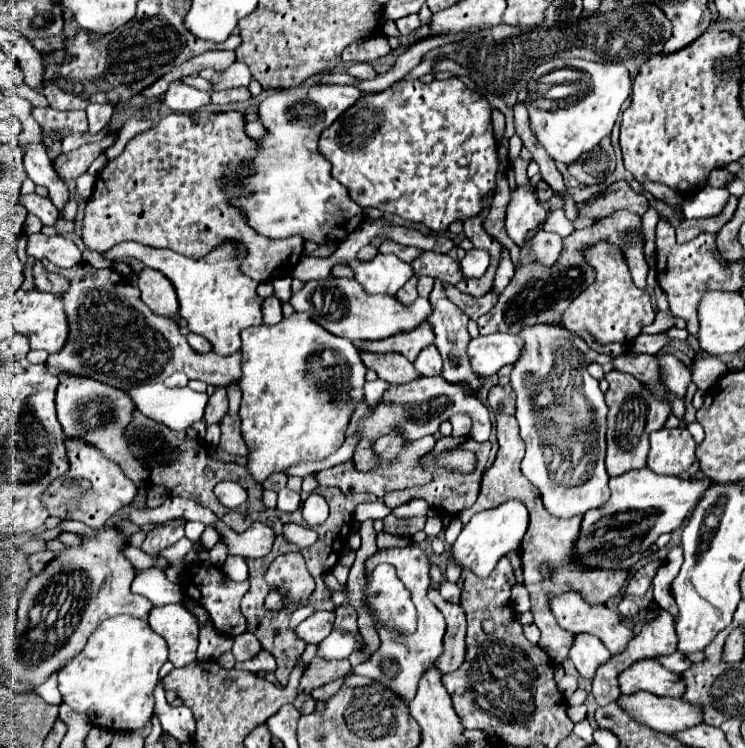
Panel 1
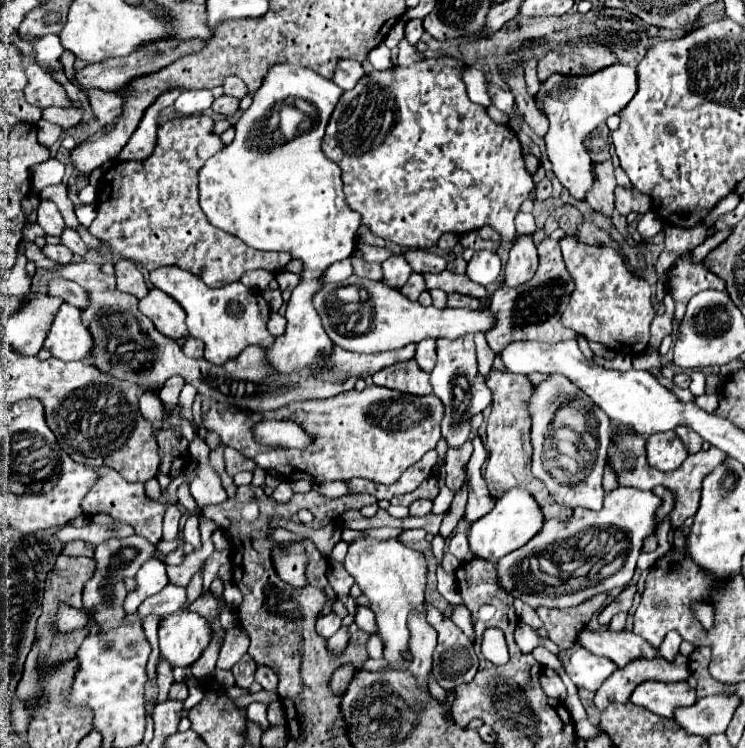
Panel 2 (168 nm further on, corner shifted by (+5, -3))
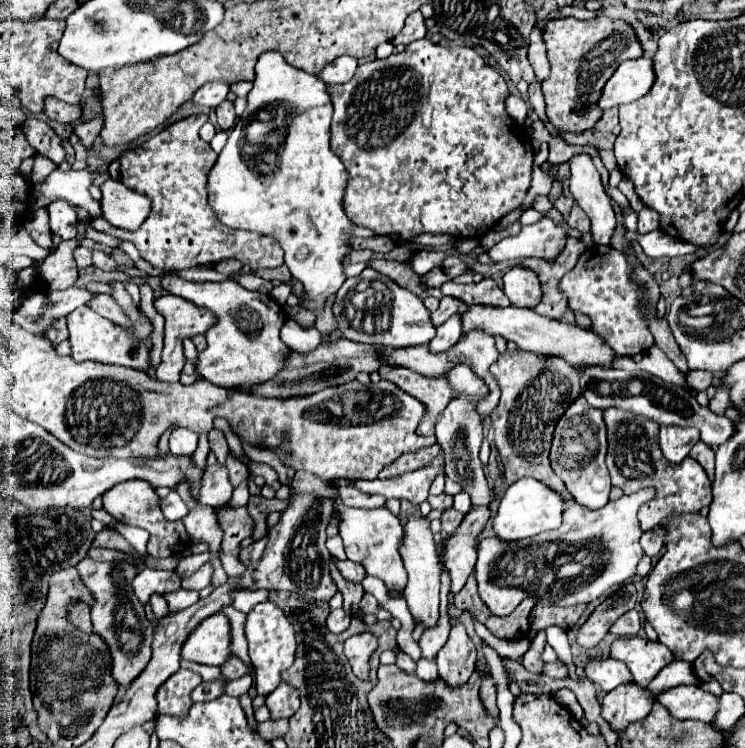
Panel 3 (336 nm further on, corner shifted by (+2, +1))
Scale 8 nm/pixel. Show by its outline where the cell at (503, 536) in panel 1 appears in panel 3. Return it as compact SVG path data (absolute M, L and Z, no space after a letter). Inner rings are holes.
M523 477L515 481L503 495L497 517L493 519L493 531L503 541L527 539L537 533L557 529L561 525L561 513L563 513L563 497L557 495L557 491L553 491L551 487L547 487L545 483L537 479Z

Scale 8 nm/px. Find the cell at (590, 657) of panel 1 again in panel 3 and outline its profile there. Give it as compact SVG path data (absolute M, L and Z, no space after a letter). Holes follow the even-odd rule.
M591 659L585 667L585 675L589 681L599 685L605 693L613 691L619 685L635 681L631 671L625 667L625 663L617 659L599 659L599 661Z

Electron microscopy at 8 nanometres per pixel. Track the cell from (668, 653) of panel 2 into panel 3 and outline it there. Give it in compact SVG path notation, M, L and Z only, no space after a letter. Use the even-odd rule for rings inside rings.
M675 659L673 663L669 663L669 667L665 667L661 671L661 675L657 675L649 683L647 691L655 699L657 695L661 695L661 691L669 691L669 689L679 687L679 685L699 685L699 679L697 679L697 675L693 675L693 665L691 663Z

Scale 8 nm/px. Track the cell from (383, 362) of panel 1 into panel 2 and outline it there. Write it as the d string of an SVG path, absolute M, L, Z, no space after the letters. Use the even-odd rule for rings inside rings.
M414 359L394 363L382 371L376 371L372 375L376 385L396 389L402 393L412 393L412 395L428 395L432 393L430 387L430 375L424 373Z

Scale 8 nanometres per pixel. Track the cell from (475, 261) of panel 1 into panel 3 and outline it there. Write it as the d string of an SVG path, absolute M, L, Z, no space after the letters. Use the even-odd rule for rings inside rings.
M543 217L533 225L525 225L519 235L499 241L489 249L489 257L495 263L519 261L525 257L539 257L553 263L557 253L563 251L567 237L567 231L559 223Z

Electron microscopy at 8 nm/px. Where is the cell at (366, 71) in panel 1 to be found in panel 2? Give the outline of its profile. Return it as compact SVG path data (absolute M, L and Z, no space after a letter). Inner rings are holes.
M340 61L336 67L336 73L332 77L332 81L342 87L342 89L352 89L360 79L364 77L364 69L362 63L358 61Z

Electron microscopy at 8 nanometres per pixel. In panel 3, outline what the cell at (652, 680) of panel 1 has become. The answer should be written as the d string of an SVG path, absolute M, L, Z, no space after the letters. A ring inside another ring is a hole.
M681 685L669 689L661 693L657 701L665 705L675 719L695 719L711 725L713 715L717 713L717 697L697 685Z

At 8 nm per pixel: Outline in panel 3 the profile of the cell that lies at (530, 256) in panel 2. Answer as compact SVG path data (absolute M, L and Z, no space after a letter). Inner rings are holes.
M513 267L503 277L503 289L513 307L533 309L541 301L539 279L531 269Z

